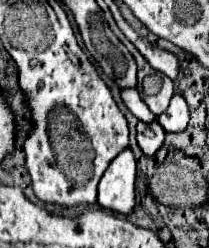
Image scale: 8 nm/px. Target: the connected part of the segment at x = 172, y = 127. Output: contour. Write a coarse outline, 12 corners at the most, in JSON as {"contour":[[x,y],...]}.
{"contour":[[174,95],[158,117],[166,133],[180,133],[188,125],[188,105]]}

